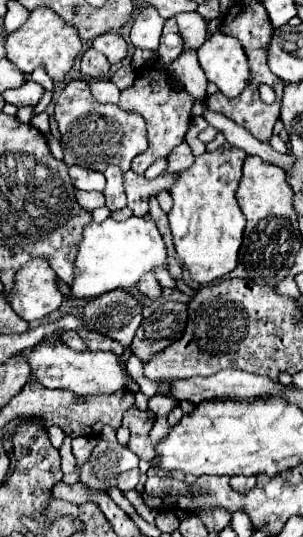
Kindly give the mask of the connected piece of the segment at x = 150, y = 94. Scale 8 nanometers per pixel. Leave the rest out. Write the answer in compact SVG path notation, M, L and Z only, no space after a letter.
M142 67L138 71L136 83L130 89L122 91L118 105L124 111L140 113L144 117L144 121L146 121L146 127L148 127L148 149L146 149L144 155L138 155L132 161L132 171L138 173L138 175L144 175L144 171L158 157L166 157L176 145L180 145L184 141L184 133L188 129L188 123L190 123L190 111L192 111L194 99L186 91L172 89L172 85L168 81L168 73L156 71L152 67Z

